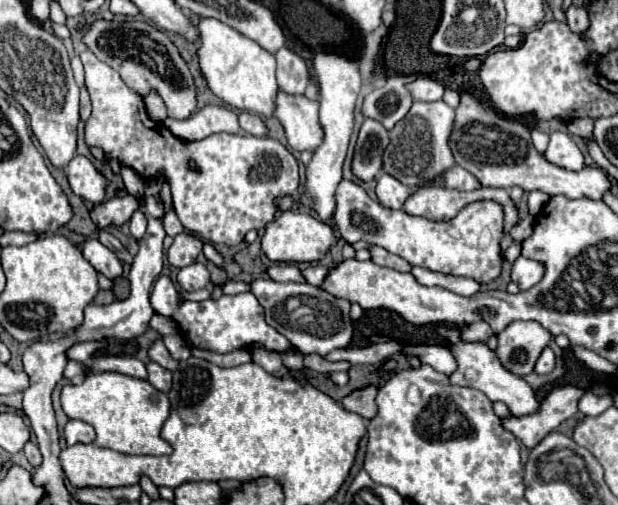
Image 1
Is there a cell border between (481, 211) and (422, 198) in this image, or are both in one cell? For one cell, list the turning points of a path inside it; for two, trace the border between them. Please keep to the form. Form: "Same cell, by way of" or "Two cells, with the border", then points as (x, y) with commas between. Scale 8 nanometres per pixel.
Two cells, with the border (432, 221), (451, 221), (467, 205), (477, 201), (489, 200), (500, 205)

